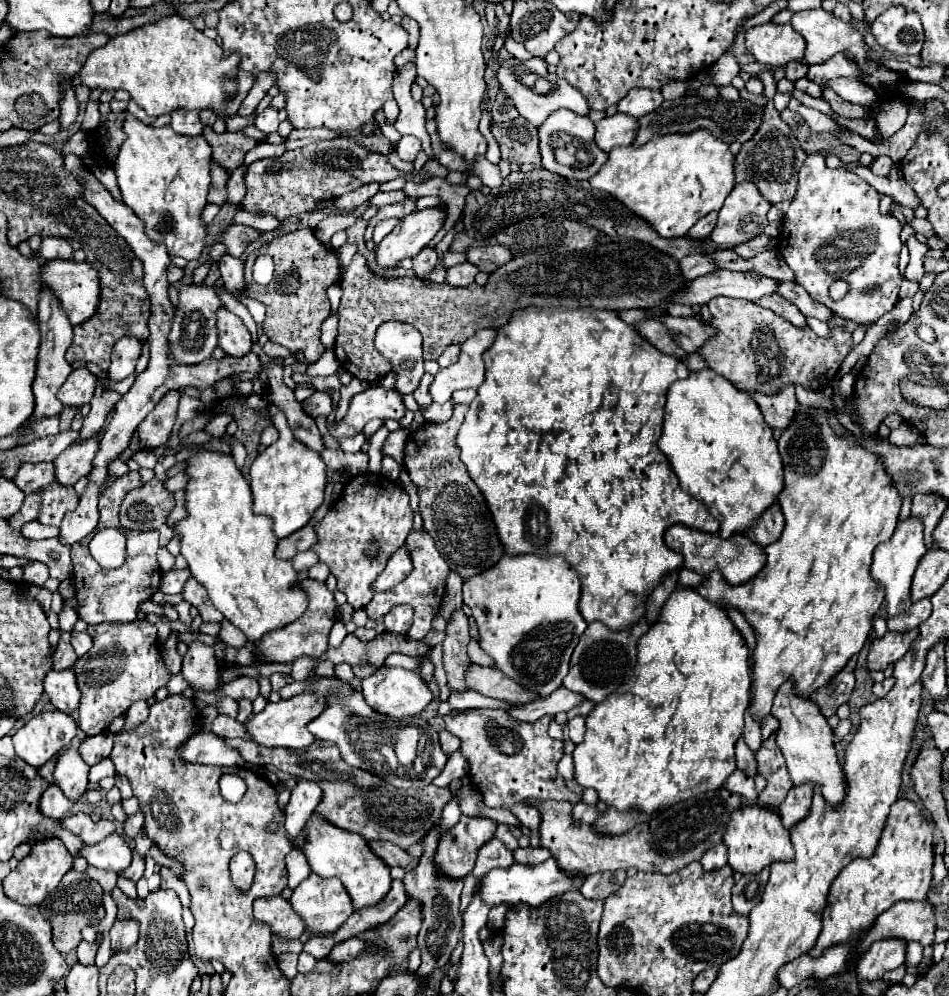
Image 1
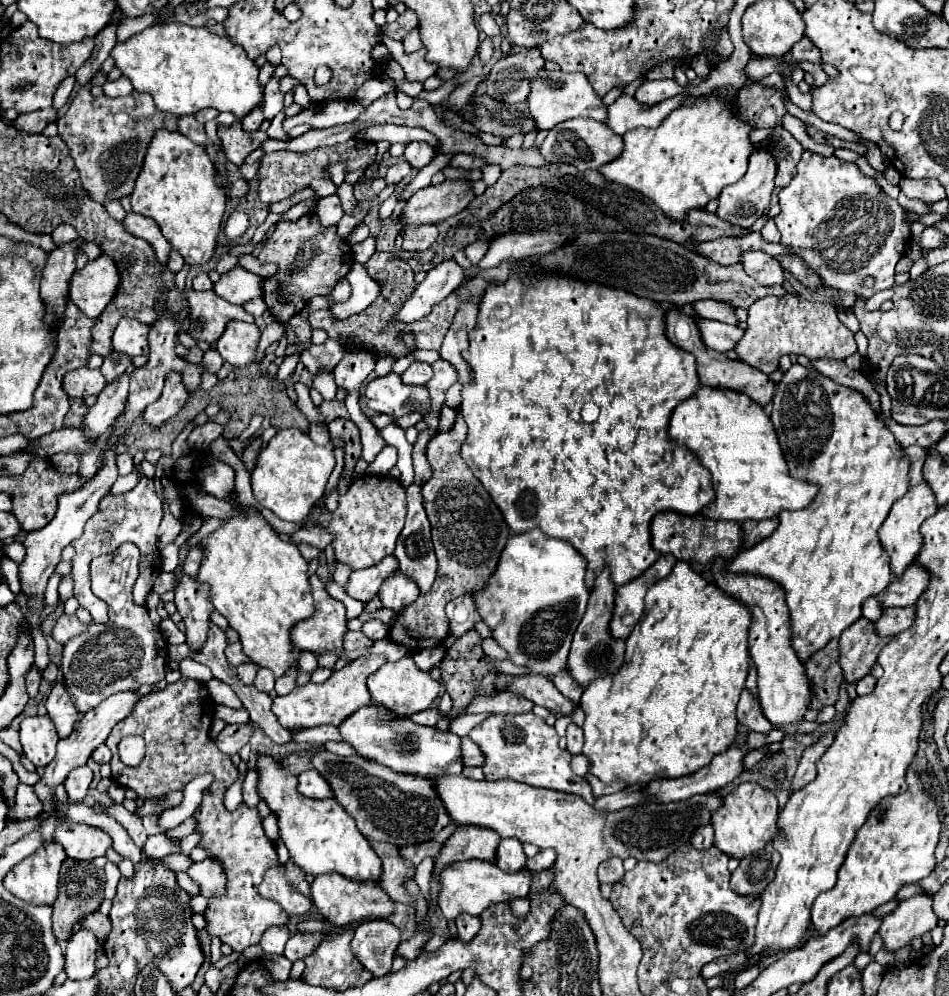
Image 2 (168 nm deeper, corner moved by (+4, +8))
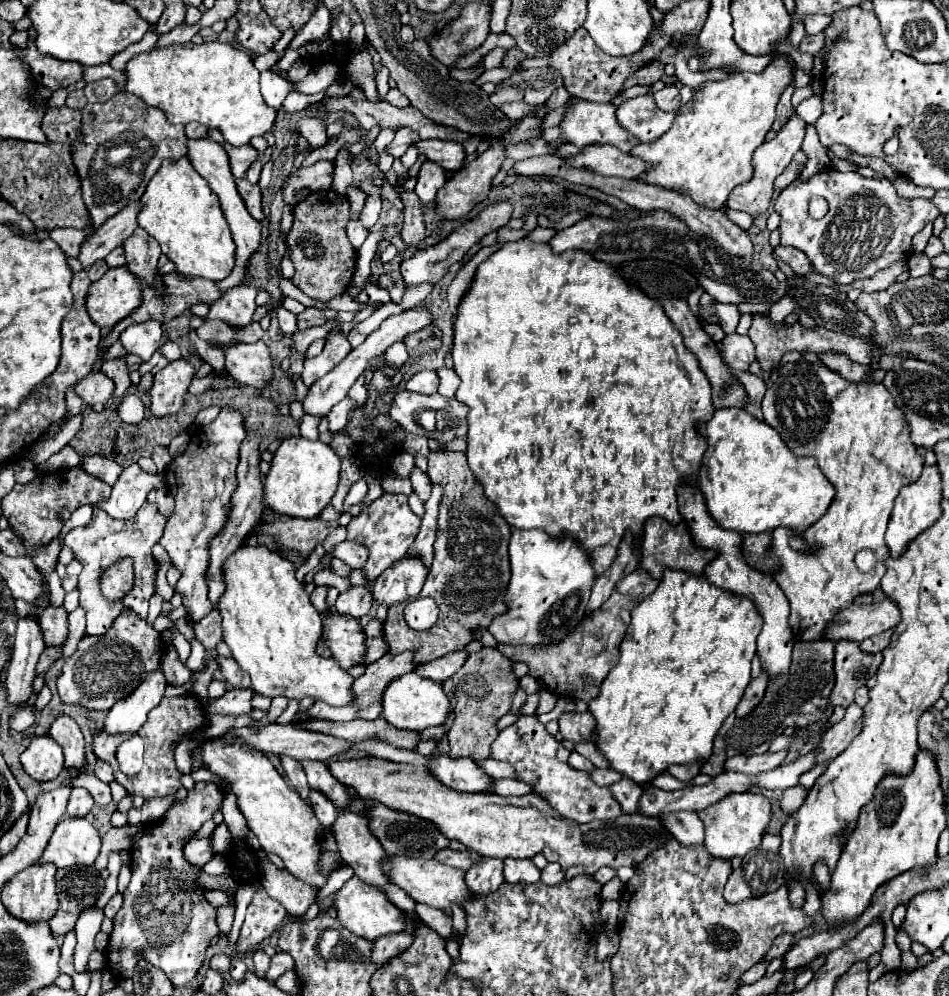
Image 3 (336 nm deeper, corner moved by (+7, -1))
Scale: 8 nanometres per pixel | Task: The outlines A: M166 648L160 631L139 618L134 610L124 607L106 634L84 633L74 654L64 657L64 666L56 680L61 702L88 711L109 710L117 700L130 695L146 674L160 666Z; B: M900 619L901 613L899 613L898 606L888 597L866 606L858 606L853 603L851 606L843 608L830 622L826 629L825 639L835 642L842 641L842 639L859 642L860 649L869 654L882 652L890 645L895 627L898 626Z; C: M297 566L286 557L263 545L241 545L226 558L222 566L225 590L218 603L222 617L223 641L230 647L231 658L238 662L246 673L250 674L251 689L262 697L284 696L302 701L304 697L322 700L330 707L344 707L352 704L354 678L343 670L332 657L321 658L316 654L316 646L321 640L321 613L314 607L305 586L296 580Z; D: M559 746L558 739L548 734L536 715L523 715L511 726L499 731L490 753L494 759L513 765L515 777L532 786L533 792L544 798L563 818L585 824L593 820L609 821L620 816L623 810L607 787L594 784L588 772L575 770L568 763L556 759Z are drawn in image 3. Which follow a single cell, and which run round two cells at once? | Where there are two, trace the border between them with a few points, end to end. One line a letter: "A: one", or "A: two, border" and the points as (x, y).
A: one
B: two, border (894, 629), (890, 627), (881, 633), (865, 637), (859, 642)
C: one
D: one

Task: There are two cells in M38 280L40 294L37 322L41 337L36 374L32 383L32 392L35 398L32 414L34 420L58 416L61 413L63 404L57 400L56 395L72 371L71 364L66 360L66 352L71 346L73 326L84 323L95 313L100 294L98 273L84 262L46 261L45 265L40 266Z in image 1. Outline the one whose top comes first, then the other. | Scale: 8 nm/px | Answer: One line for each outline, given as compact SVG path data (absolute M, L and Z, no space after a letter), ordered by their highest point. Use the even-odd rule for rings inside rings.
M73 260L46 261L45 265L40 266L38 280L40 290L49 290L60 301L61 308L63 308L72 326L84 323L95 313L100 286L98 284L98 273L89 264L78 263Z
M40 290L37 322L41 337L36 374L32 383L32 392L35 398L32 414L34 420L58 416L61 413L63 404L57 400L56 395L72 371L71 364L66 360L66 352L71 346L73 326L61 308L60 301L49 290Z

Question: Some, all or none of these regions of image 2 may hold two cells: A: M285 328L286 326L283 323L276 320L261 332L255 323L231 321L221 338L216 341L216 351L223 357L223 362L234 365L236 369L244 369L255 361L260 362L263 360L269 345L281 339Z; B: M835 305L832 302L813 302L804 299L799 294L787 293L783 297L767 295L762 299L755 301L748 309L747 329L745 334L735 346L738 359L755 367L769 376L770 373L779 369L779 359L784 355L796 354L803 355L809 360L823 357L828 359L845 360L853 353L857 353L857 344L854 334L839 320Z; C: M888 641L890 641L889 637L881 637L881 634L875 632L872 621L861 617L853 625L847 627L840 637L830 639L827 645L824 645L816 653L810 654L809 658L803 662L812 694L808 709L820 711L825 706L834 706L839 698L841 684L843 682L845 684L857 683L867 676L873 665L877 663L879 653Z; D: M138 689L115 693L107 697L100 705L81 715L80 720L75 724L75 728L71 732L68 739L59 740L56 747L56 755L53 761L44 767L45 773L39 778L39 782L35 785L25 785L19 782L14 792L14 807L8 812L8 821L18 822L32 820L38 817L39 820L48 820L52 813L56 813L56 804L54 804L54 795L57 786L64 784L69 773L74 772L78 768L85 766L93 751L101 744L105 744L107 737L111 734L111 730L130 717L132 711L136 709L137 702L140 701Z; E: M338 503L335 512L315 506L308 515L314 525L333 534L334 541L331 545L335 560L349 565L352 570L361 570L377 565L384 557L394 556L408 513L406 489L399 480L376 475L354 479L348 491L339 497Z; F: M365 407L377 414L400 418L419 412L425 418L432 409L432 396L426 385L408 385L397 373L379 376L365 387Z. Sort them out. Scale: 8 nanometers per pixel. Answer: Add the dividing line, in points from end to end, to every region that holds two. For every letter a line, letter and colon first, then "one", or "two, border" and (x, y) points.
A: two, border (262, 332), (256, 345), (255, 360)
B: one
C: two, border (838, 638), (838, 660), (842, 668), (842, 679), (844, 681)
D: two, border (32, 786), (33, 792), (41, 804), (41, 809), (37, 813), (38, 816)
E: one
F: one

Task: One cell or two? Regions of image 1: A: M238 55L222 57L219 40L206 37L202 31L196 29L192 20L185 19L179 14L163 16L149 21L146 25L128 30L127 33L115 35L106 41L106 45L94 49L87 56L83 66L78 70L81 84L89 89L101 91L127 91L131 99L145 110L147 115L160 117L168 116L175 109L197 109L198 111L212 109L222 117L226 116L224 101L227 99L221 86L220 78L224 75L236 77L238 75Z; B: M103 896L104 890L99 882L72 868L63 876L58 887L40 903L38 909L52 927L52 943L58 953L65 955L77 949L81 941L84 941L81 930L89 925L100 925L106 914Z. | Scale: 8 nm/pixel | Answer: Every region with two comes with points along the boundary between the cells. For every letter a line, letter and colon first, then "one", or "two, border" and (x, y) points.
A: one
B: one

